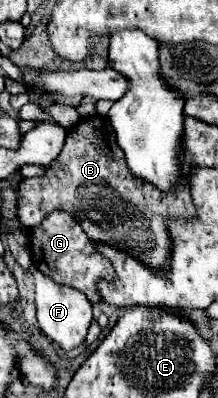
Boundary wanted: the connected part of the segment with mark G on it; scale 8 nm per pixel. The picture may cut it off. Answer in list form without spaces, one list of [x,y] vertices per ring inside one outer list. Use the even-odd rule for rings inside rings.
[[[64,211],[50,213],[38,227],[32,229],[32,263],[44,275],[52,277],[56,283],[82,291],[92,303],[100,301],[96,281],[100,277],[108,277],[108,279],[114,277],[110,261],[96,251],[92,241],[86,239],[86,233],[78,225],[78,221]]]

